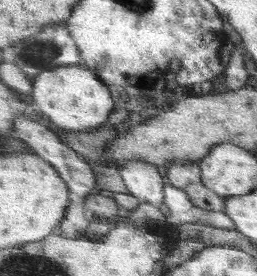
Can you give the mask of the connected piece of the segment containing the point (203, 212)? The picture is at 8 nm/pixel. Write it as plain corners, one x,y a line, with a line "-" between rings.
170,183
166,186
165,204
170,208
169,224
173,227
187,222
202,223
225,230
237,228
235,220
223,211
211,211
199,207
183,188

